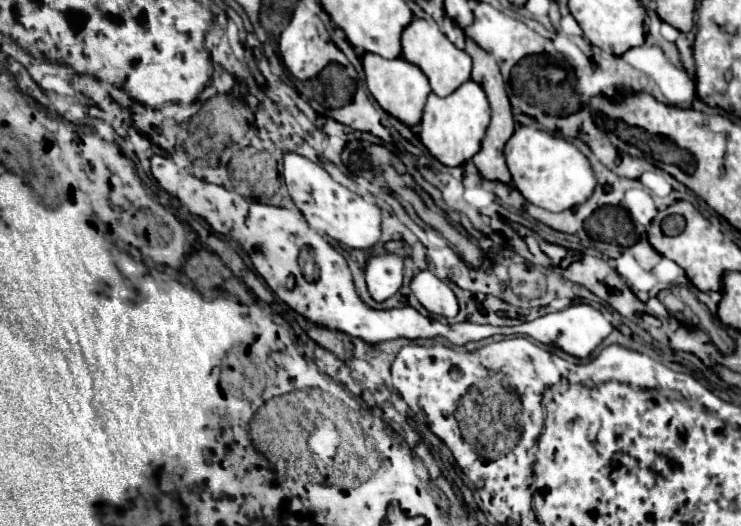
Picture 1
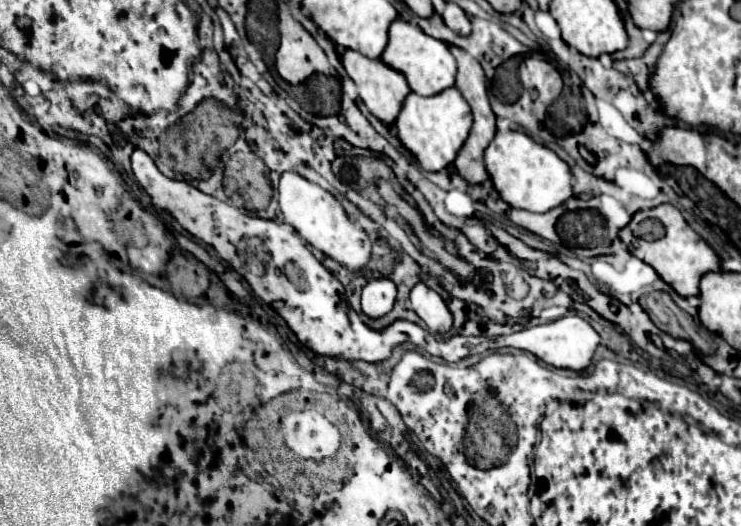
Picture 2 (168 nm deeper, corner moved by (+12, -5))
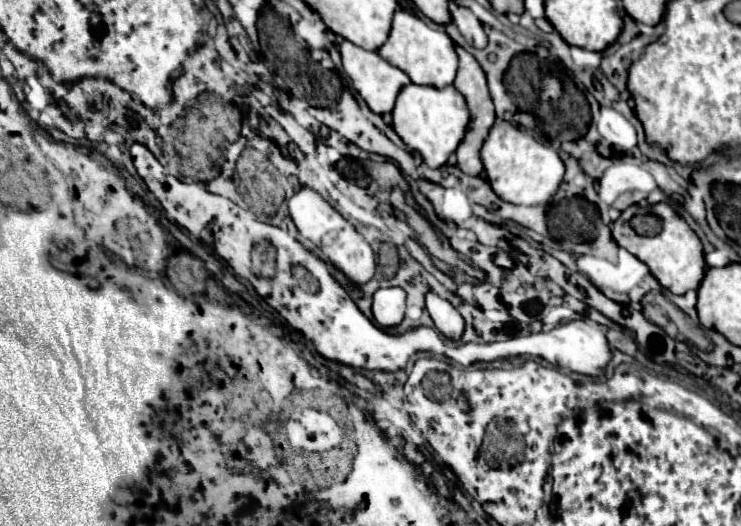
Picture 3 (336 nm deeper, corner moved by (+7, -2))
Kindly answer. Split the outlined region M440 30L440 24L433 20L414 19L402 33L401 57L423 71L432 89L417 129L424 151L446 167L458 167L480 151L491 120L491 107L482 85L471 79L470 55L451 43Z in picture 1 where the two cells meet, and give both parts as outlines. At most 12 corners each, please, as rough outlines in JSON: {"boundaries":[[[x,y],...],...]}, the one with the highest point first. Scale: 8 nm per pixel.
{"boundaries":[[[414,19],[401,57],[446,97],[471,78],[473,63],[433,20]],[[470,78],[430,93],[417,131],[424,151],[458,167],[480,151],[491,107]]]}

